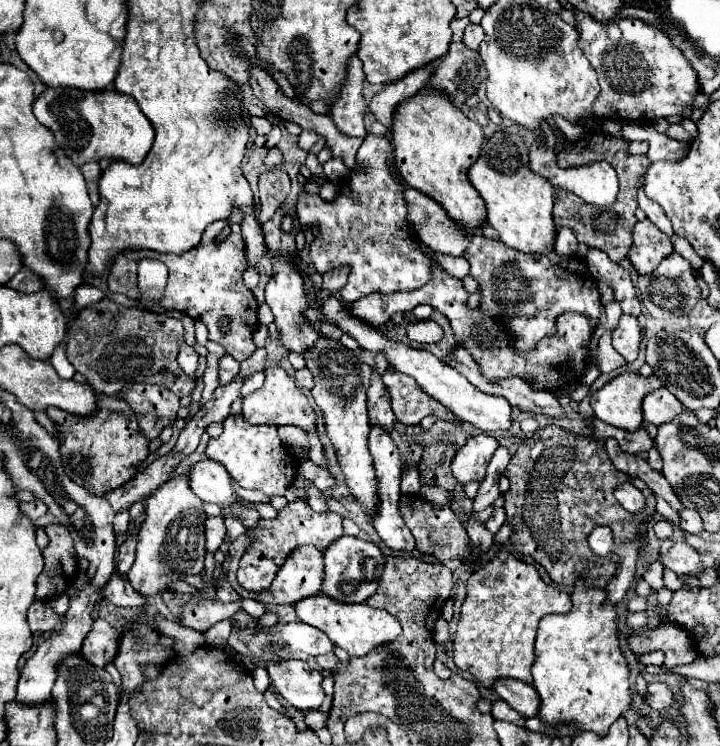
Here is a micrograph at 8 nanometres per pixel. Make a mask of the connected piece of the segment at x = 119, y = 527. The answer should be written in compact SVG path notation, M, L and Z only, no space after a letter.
M127 511L117 513L117 515L115 515L115 519L113 519L115 535L117 535L117 537L121 537L121 535L127 531L127 527L129 527L129 513L127 513Z

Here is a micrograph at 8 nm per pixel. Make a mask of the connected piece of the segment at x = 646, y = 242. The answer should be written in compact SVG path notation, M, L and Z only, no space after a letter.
M649 219L637 221L633 227L633 245L627 255L633 269L639 275L649 275L653 269L665 259L669 253L673 253L673 245L669 237L659 231Z

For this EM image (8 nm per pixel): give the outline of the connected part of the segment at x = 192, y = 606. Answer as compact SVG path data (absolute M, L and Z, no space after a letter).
M193 597L181 613L181 625L195 629L199 633L205 633L209 627L213 627L217 621L229 619L233 613L241 609L239 601L233 603L221 603L221 601L211 601L211 599L199 599Z

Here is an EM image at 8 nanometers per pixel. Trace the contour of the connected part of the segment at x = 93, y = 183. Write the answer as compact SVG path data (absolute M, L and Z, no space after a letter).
M91 161L81 167L81 173L85 175L87 187L89 187L89 197L97 205L99 203L99 177L101 177L101 167L97 161Z

